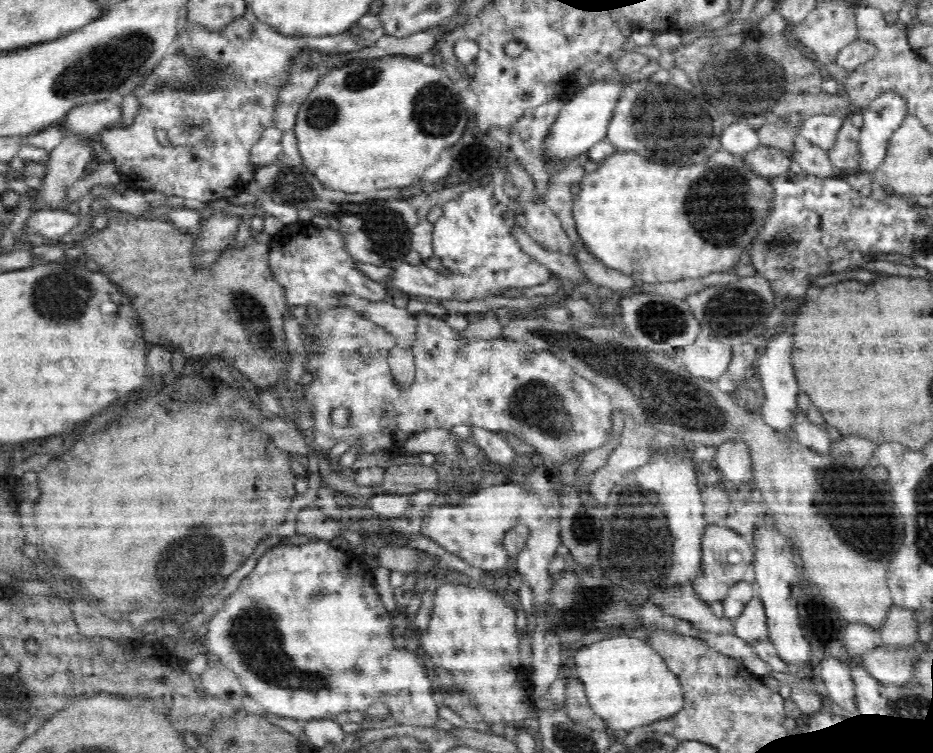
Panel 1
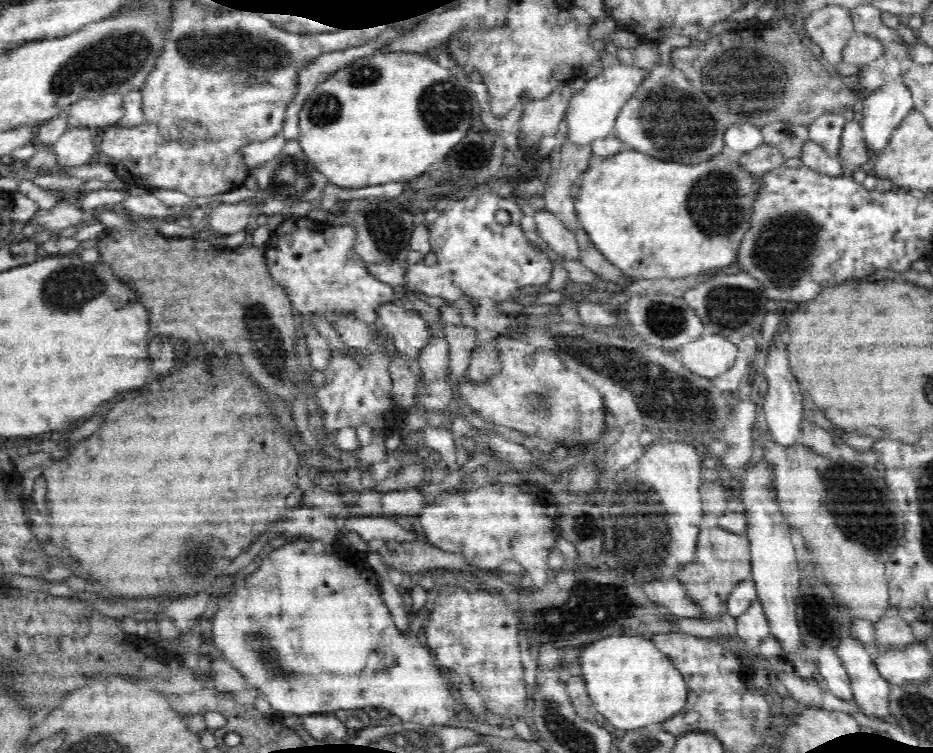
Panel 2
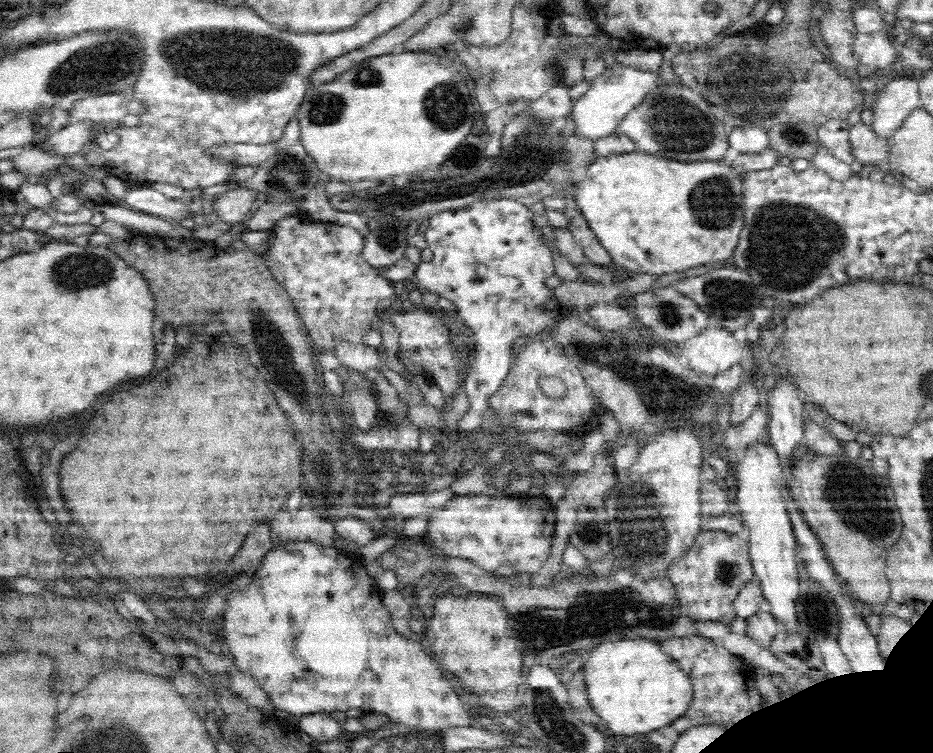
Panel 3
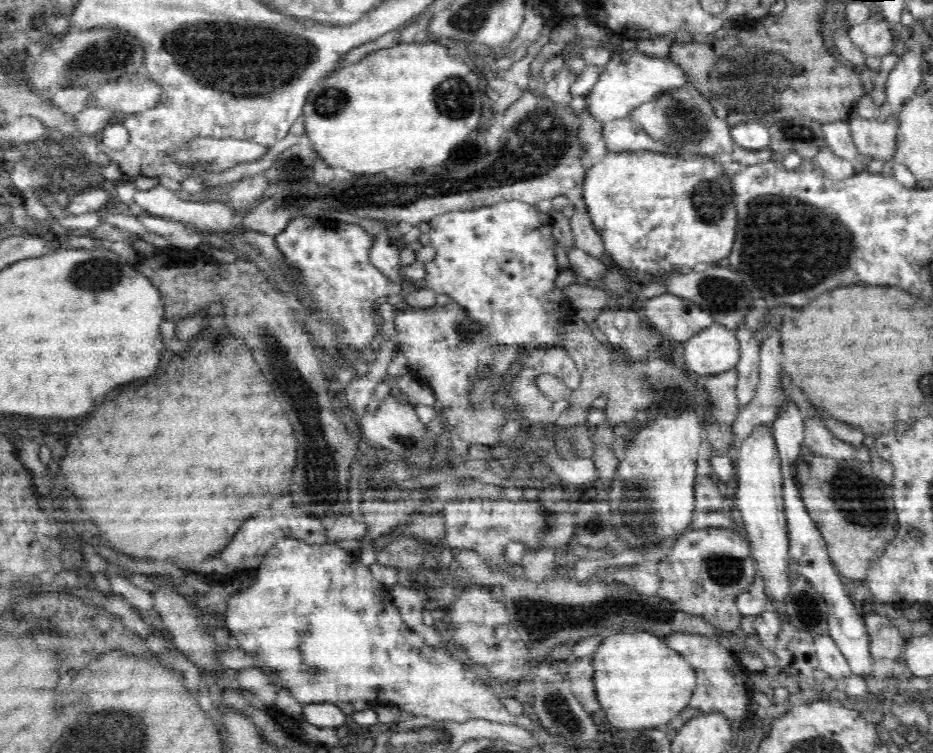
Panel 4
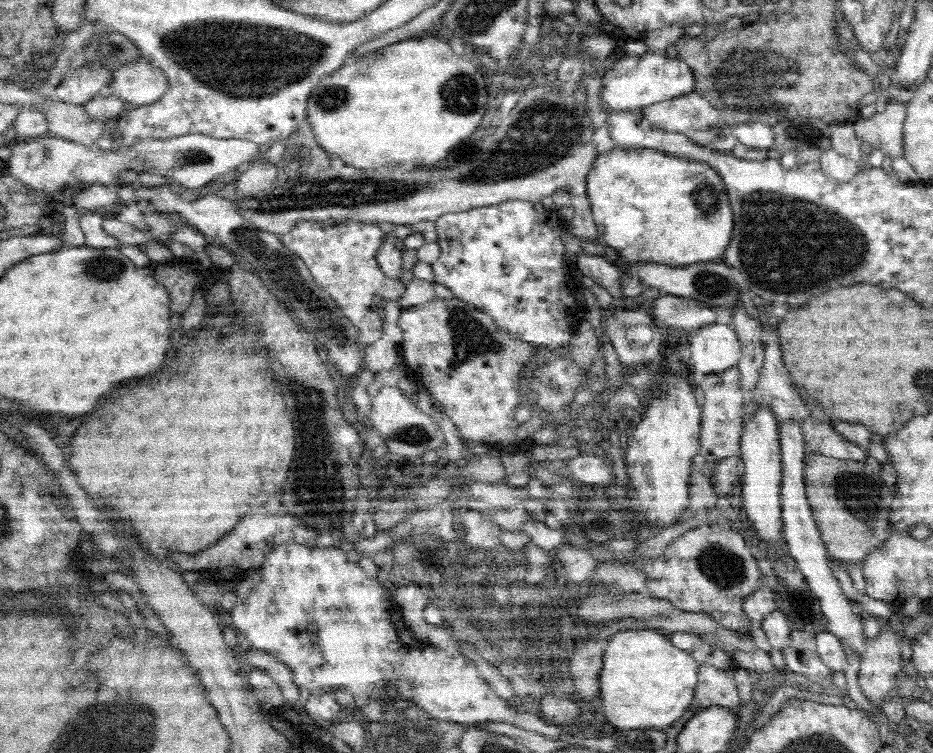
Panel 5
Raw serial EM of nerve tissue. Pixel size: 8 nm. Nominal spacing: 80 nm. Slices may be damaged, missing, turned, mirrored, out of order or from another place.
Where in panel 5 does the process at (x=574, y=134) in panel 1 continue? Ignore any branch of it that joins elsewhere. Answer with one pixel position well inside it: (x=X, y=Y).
(x=635, y=82)

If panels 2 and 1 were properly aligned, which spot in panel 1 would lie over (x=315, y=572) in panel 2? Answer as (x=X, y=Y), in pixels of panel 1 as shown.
(x=315, y=572)

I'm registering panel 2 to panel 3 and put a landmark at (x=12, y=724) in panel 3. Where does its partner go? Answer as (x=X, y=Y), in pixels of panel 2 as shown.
(x=0, y=721)

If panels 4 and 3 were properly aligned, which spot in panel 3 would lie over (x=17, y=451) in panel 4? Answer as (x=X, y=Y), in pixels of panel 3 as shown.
(x=20, y=448)

